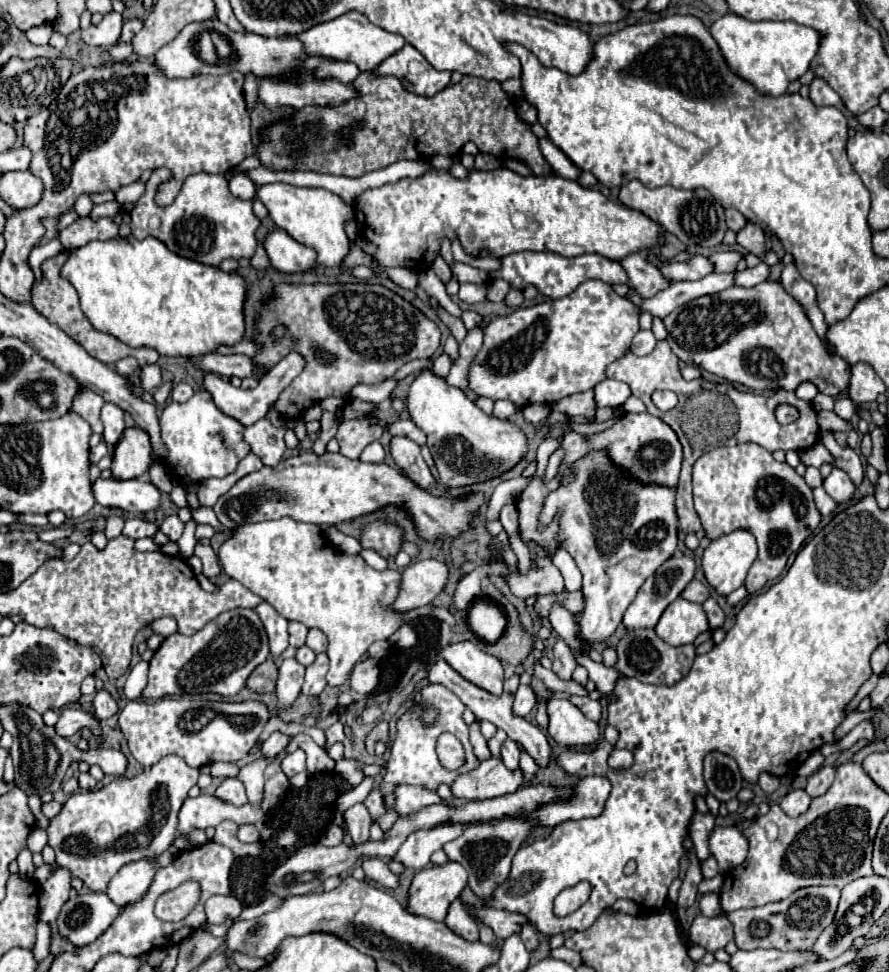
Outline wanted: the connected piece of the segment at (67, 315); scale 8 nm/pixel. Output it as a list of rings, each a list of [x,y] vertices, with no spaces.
[[[62,251],[62,253],[58,253],[56,257],[50,257],[50,259],[46,259],[46,261],[42,263],[42,273],[44,273],[44,275],[42,275],[40,281],[34,283],[34,289],[32,289],[32,305],[34,305],[34,309],[36,309],[40,315],[44,315],[52,325],[60,327],[60,329],[62,329],[68,337],[72,337],[76,343],[80,343],[80,345],[88,351],[88,355],[92,355],[94,359],[98,359],[98,361],[102,361],[102,363],[106,363],[106,365],[114,365],[116,361],[120,361],[120,359],[126,357],[126,355],[136,357],[140,365],[158,363],[160,355],[158,355],[156,349],[152,349],[152,347],[130,347],[128,343],[124,343],[124,341],[112,337],[110,333],[100,333],[100,331],[96,331],[96,329],[90,325],[90,321],[84,317],[84,313],[82,313],[82,309],[80,309],[80,301],[78,301],[76,289],[70,285],[70,281],[66,281],[66,279],[60,275],[60,269],[62,269],[62,265],[66,263],[68,257],[70,257],[70,251]]]

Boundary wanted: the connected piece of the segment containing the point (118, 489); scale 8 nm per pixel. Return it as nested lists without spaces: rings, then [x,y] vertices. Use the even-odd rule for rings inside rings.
[[[98,477],[92,483],[94,499],[104,507],[118,507],[132,513],[154,511],[160,503],[160,491],[146,481],[140,479],[102,479]]]

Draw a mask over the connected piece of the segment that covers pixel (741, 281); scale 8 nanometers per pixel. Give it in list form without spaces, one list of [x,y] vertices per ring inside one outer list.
[[[758,263],[752,269],[736,273],[736,285],[740,285],[740,287],[754,287],[754,285],[766,281],[768,275],[770,275],[770,267],[766,263]]]

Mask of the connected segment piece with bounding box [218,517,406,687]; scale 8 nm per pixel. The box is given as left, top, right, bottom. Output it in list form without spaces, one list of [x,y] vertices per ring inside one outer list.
[[[284,517],[278,521],[260,521],[260,523],[238,527],[220,545],[218,559],[224,567],[224,573],[230,579],[240,581],[252,593],[260,595],[282,617],[286,617],[288,621],[300,621],[308,629],[316,627],[328,637],[330,669],[326,681],[332,687],[340,687],[350,677],[352,667],[360,661],[360,657],[374,641],[388,639],[404,623],[406,613],[396,611],[392,607],[402,587],[402,573],[394,569],[376,571],[370,565],[366,565],[366,561],[360,555],[342,553],[328,541],[328,537],[322,533],[318,525],[300,523],[290,517]]]

